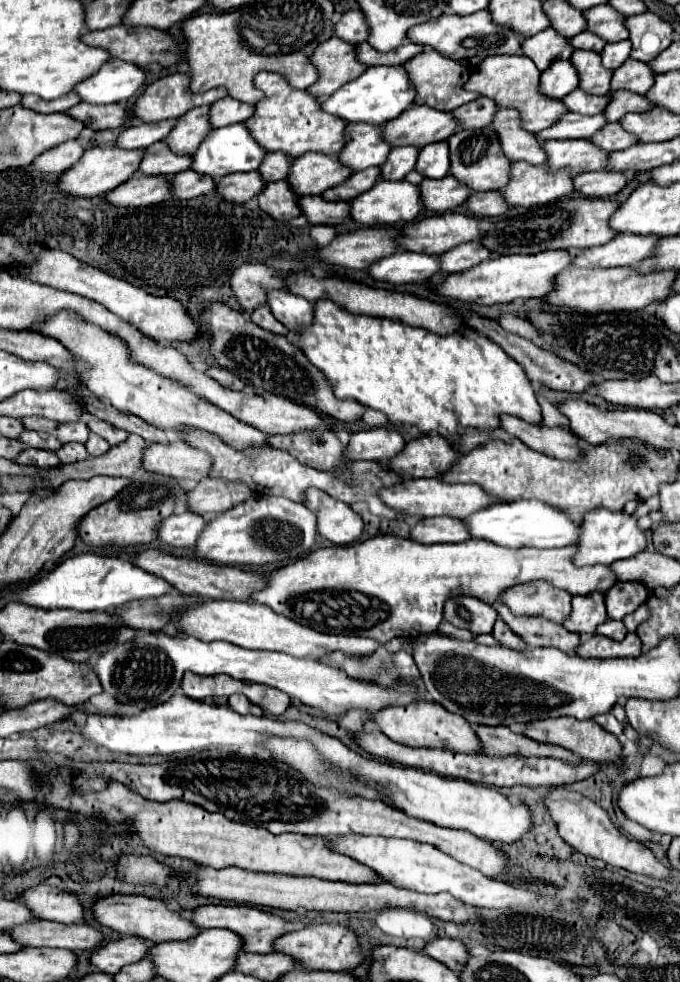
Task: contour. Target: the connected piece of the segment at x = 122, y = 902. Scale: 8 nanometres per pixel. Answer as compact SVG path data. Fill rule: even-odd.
M113 895L113 897L103 897L93 905L95 919L113 929L119 931L121 935L135 935L143 937L151 943L165 943L165 941L179 941L179 939L189 939L191 935L201 933L197 925L191 923L191 919L183 917L179 911L171 911L163 899L149 899L143 895Z

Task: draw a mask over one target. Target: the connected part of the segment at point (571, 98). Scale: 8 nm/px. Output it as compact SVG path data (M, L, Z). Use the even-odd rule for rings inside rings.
M579 87L563 99L567 109L571 109L575 113L581 113L581 115L603 113L603 107L609 105L609 101L611 101L611 93L607 93L607 95L589 95L589 93L583 93L583 89L579 89Z

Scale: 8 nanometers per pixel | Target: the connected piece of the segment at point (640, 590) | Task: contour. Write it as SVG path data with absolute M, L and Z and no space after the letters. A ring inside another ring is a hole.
M631 581L631 583L615 583L605 593L605 605L609 619L623 619L625 615L633 613L643 601L647 601L649 591L643 587L643 583Z

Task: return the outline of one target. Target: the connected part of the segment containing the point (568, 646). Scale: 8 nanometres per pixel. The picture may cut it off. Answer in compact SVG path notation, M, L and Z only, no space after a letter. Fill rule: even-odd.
M497 601L495 611L499 617L529 645L529 647L557 647L565 653L573 653L579 645L579 635L567 631L563 625L555 621L547 621L545 617L519 617L507 609L501 601Z

